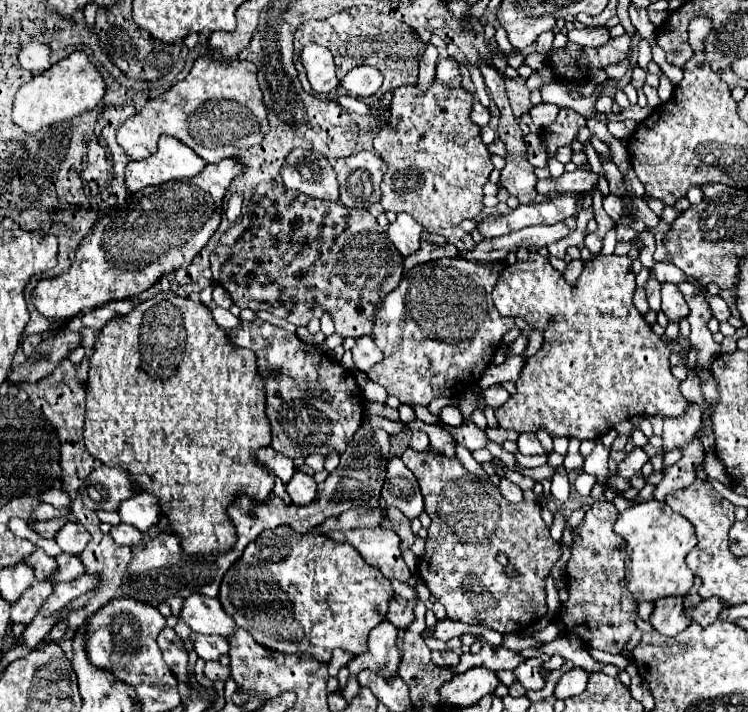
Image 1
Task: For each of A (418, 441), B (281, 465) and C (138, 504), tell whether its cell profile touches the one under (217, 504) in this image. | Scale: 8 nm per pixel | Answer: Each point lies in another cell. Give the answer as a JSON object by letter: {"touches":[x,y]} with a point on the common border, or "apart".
{"A":"apart","B":{"touches":[263,464]},"C":{"touches":[156,501]}}

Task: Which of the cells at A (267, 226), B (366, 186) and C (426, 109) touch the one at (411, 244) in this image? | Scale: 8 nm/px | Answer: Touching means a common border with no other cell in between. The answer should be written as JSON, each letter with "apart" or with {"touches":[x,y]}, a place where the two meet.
{"A":{"touches":[393,245]},"B":"apart","C":{"touches":[413,218]}}

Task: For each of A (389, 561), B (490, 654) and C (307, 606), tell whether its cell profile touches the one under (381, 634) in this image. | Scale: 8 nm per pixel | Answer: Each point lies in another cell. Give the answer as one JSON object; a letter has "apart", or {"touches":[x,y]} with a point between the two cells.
{"A":"apart","B":"apart","C":{"touches":[368,636]}}

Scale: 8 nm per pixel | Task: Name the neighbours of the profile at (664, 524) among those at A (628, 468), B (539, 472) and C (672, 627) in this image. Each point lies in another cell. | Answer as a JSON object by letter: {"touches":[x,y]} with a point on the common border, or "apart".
{"A":"apart","B":"apart","C":{"touches":[667,597]}}

